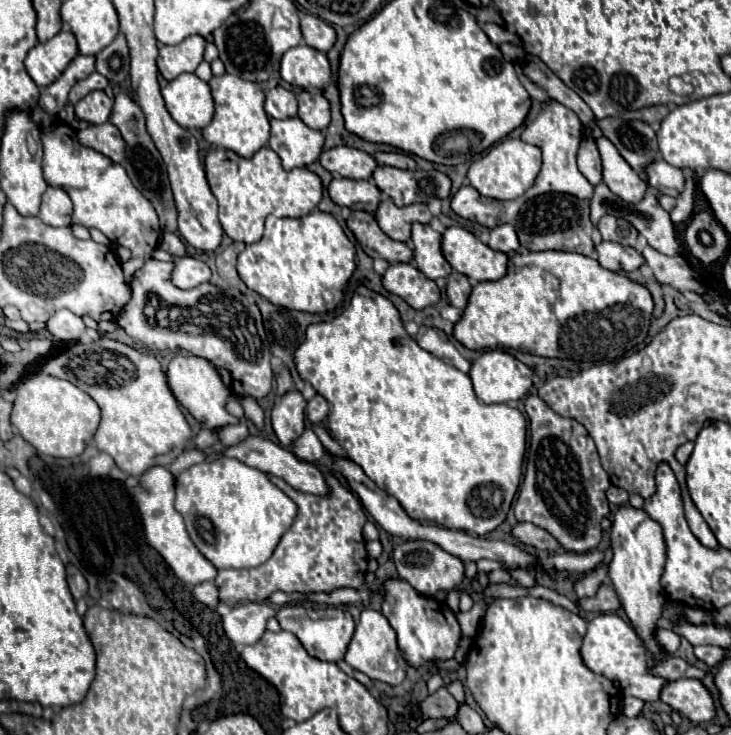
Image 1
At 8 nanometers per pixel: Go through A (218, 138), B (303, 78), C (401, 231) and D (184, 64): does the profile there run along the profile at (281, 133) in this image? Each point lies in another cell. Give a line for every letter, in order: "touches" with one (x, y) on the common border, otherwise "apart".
A: touches (270, 131)
B: apart
C: apart
D: apart

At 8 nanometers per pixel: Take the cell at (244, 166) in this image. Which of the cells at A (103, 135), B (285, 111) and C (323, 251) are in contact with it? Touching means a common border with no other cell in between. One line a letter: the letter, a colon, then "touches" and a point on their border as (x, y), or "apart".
A: apart
B: apart
C: touches (278, 217)

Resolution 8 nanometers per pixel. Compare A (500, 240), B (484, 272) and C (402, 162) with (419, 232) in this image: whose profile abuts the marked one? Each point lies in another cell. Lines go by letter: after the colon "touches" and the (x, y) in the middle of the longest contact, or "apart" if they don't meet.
A: apart
B: touches (443, 254)
C: apart

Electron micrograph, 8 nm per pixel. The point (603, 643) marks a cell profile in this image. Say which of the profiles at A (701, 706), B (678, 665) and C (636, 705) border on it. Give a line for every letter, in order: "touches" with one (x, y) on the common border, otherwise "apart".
A: touches (662, 690)
B: touches (656, 674)
C: touches (636, 697)

